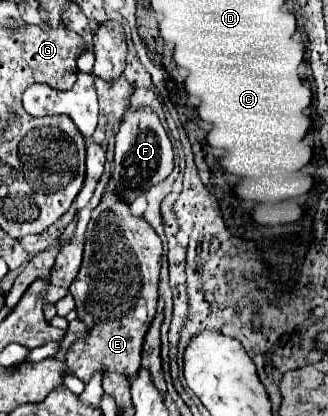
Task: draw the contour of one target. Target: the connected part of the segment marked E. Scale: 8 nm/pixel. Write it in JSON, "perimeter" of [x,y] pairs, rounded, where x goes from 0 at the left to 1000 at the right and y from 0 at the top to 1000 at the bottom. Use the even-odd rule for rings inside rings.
{"perimeter":[[[320,454],[308,488],[277,507],[259,570],[253,637],[210,704],[235,728],[241,767],[265,776],[271,796],[259,815],[216,829],[204,877],[253,921],[265,921],[296,887],[308,897],[381,897],[399,911],[430,882],[436,810],[479,748],[491,575],[436,522],[399,512],[393,488],[375,488],[338,454]]]}

